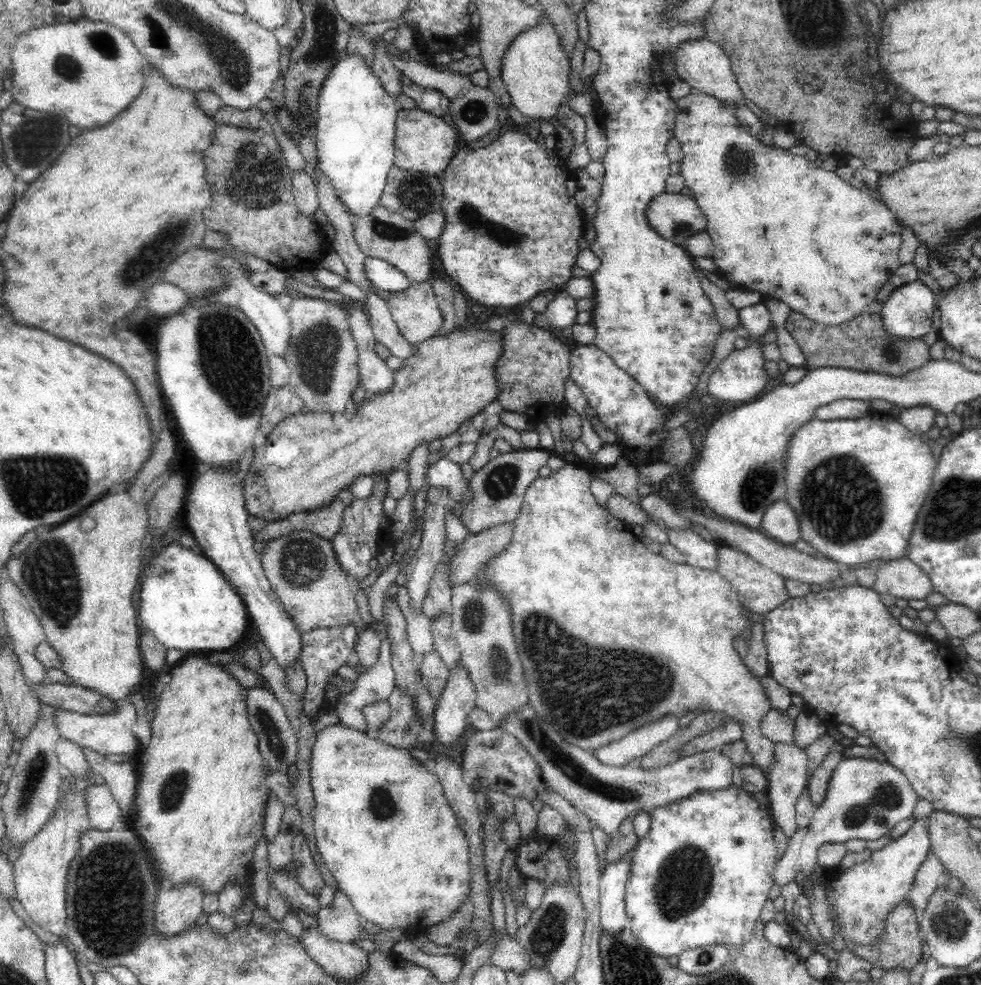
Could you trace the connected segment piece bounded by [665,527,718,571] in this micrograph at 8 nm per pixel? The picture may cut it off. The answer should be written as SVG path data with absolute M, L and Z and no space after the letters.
M666 527L665 532L668 534L669 542L684 555L689 566L712 571L717 569L718 548L714 541L705 541L690 528L672 530Z

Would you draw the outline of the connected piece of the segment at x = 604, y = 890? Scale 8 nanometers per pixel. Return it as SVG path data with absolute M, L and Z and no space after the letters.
M620 858L608 864L599 880L600 924L601 929L608 934L617 934L629 926L625 906L629 862Z

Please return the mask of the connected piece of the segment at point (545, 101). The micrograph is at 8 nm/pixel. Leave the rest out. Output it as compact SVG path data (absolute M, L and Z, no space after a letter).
M547 16L516 36L506 49L501 63L501 80L511 98L511 104L530 120L555 117L558 106L567 99L571 64Z

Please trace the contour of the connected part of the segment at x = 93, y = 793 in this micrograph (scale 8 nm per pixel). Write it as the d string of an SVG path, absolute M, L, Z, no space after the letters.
M106 783L90 785L84 795L91 828L99 831L110 830L114 821L121 816L120 805L114 799L110 787Z

